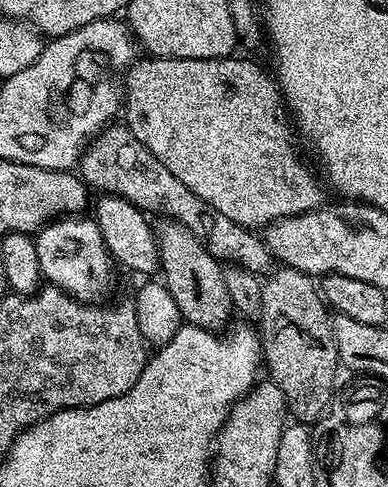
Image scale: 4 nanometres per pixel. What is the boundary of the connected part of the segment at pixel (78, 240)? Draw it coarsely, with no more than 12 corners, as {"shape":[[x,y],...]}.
{"shape":[[89,216],[35,235],[41,277],[81,302],[113,286],[115,263]]}

